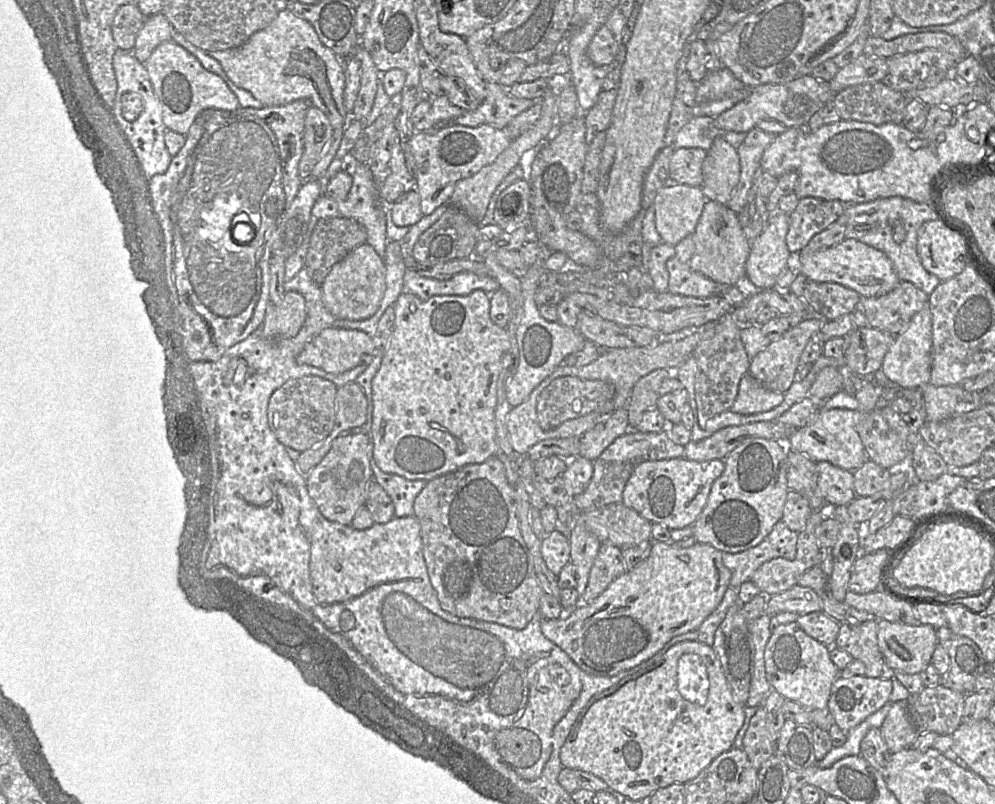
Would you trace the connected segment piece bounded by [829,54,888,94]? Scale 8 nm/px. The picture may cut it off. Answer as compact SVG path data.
M862 54L847 66L840 68L836 76L829 81L829 86L838 94L852 86L882 82L887 74L887 59Z

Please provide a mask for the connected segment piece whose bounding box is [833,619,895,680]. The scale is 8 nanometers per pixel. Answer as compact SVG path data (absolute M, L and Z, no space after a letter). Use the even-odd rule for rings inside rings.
M869 620L857 625L840 624L833 646L847 652L854 660L865 665L865 676L870 678L895 678L878 647L878 620Z

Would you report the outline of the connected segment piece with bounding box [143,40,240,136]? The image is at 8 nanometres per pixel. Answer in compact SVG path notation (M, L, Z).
M173 40L161 43L143 64L163 107L163 122L168 130L186 136L195 118L203 110L215 108L231 111L240 107L238 98L224 80L207 71L195 56Z

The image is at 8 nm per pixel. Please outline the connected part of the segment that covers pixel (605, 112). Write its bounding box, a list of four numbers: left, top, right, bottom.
[584,89,617,145]

